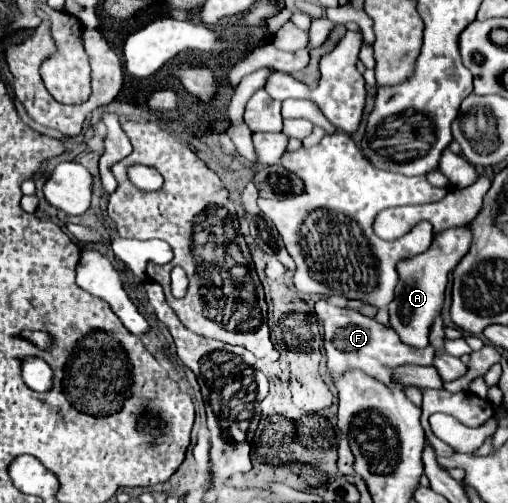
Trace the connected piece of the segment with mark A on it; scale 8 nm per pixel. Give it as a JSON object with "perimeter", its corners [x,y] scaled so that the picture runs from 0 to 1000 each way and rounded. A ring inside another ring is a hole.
{"perimeter":[[[890,453],[862,465],[850,489],[803,521],[787,521],[783,545],[787,561],[780,569],[780,592],[768,600],[768,648],[780,656],[787,676],[811,692],[839,692],[846,648],[874,600],[874,573],[882,561],[882,541],[898,533],[898,525],[925,497],[929,461],[921,453]]]}

